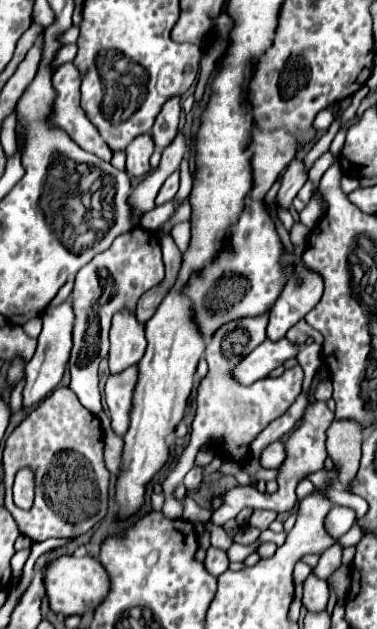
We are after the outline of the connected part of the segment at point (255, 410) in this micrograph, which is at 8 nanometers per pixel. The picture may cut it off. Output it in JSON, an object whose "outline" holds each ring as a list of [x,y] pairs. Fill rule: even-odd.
{"outline":[[[267,314],[235,320],[235,322],[221,326],[221,330],[217,330],[213,340],[207,344],[205,358],[209,364],[209,372],[197,388],[197,410],[195,410],[195,418],[191,424],[189,444],[183,448],[175,466],[167,472],[167,476],[161,484],[163,492],[165,492],[165,504],[163,504],[165,516],[169,516],[173,520],[181,516],[181,504],[177,504],[177,500],[171,496],[171,492],[177,484],[181,484],[185,472],[189,472],[193,468],[193,458],[201,450],[201,446],[213,444],[217,454],[221,454],[229,462],[239,462],[239,464],[247,462],[249,446],[257,438],[257,434],[267,424],[271,424],[273,420],[283,416],[287,412],[287,408],[295,402],[295,398],[301,394],[304,372],[300,365],[285,370],[280,377],[267,376],[267,378],[257,380],[251,386],[241,386],[239,382],[233,382],[233,378],[229,378],[229,370],[233,370],[233,366],[237,366],[237,362],[241,362],[241,358],[245,358],[245,354],[249,354],[255,346],[259,346],[263,342],[263,338],[267,338],[265,328],[267,328]]]}

